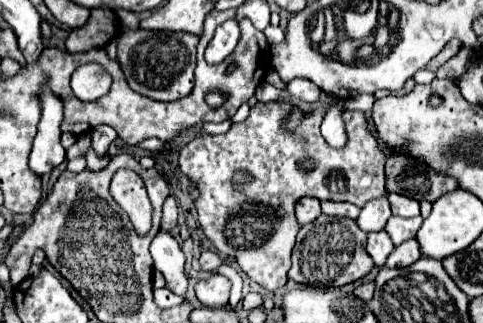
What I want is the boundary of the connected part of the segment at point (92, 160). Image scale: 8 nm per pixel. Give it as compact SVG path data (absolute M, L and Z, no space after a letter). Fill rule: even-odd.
M90 148L88 154L86 154L86 160L87 160L86 169L91 171L99 171L109 164L111 156L108 153L106 153L104 156L99 157L96 155L94 150Z

